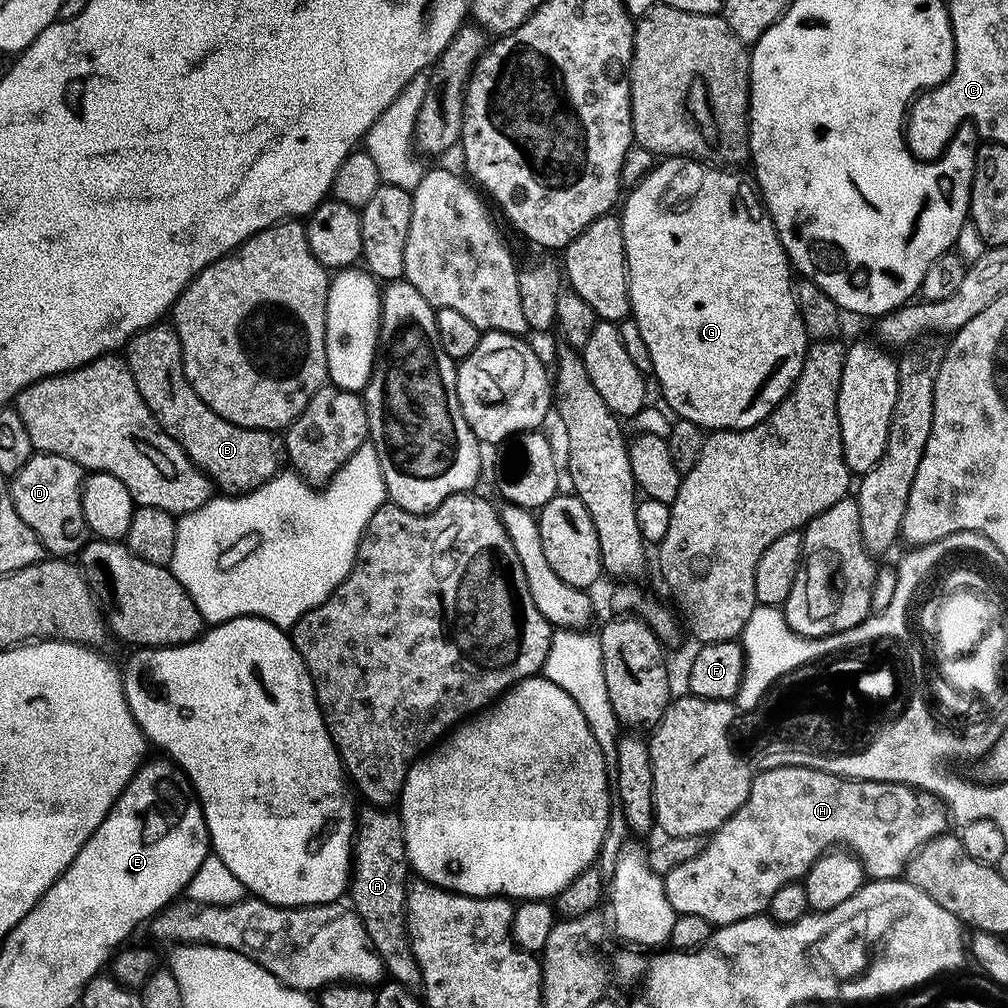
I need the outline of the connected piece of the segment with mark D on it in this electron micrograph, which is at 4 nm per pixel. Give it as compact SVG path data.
M36 452L28 459L21 472L17 472L15 476L11 477L10 491L14 506L18 510L18 518L22 518L22 522L26 522L26 526L30 526L30 530L34 530L34 534L44 546L45 553L51 554L53 557L75 557L90 539L88 523L82 508L85 479L85 469L80 465L74 463L70 458L55 456L49 452Z

